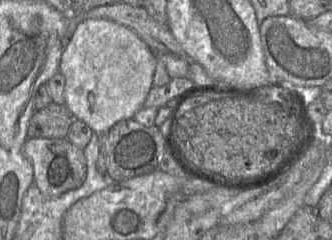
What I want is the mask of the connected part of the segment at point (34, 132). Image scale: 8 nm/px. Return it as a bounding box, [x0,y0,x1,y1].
[27,102,73,138]

